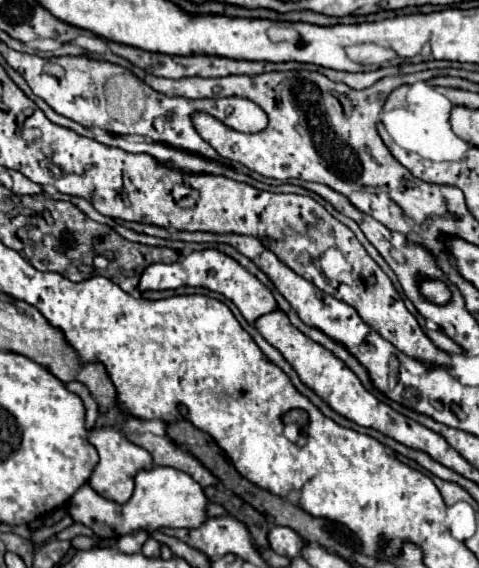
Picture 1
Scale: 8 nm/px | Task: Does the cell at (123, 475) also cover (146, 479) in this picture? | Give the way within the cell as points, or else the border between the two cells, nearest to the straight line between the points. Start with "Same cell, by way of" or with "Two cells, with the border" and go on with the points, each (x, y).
Two cells, with the border (88, 483), (99, 496), (113, 502), (125, 503), (133, 495), (135, 476), (141, 470), (151, 470), (154, 465)

